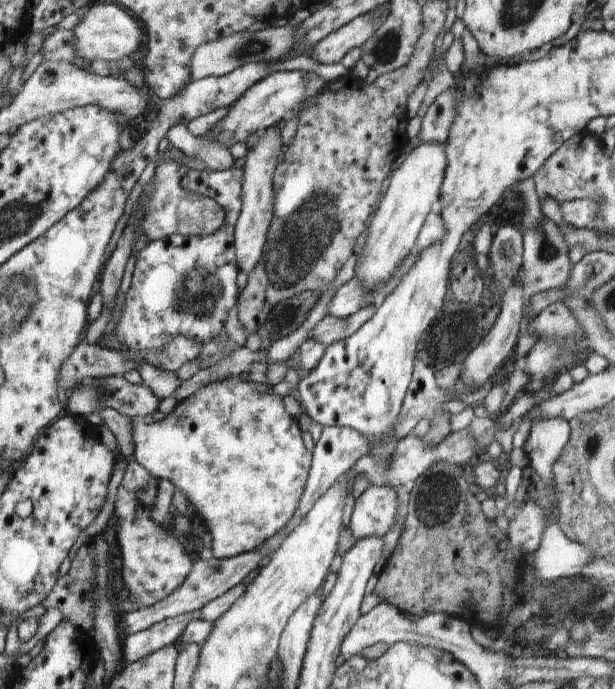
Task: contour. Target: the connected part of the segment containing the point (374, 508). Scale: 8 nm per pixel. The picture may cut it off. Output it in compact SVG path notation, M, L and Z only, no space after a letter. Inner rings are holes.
M371 485L354 506L349 529L358 539L385 536L398 518L397 492L390 485Z

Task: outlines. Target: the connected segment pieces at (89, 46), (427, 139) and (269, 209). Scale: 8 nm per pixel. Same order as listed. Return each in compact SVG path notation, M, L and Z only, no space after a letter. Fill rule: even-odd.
M92 3L84 10L84 16L71 30L73 34L73 47L76 57L84 58L89 62L98 59L106 62L128 63L127 57L132 54L140 44L140 28L124 8L113 4Z
M449 88L428 107L418 133L420 144L443 143L446 140L455 115L455 92Z
M278 125L265 128L258 140L247 150L243 158L243 175L241 178L241 211L235 224L235 253L239 269L252 274L252 268L263 256L266 233L268 232L274 208L275 192L273 190L273 174L281 153L282 139Z

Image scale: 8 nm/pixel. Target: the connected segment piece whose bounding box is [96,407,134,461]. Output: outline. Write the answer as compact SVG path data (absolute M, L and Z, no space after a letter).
M100 407L96 413L103 419L103 424L106 424L106 428L116 437L117 454L128 461L133 460L131 422L134 420L116 412L113 408Z

